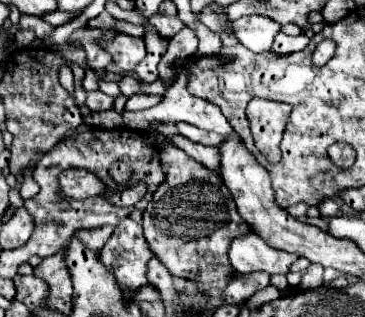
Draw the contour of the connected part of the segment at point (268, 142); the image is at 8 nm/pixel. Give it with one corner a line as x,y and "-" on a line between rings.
252,99
246,109
254,143
260,153
268,157
270,163
280,161
280,141
284,133
284,125
290,117
290,105
266,101
266,99

